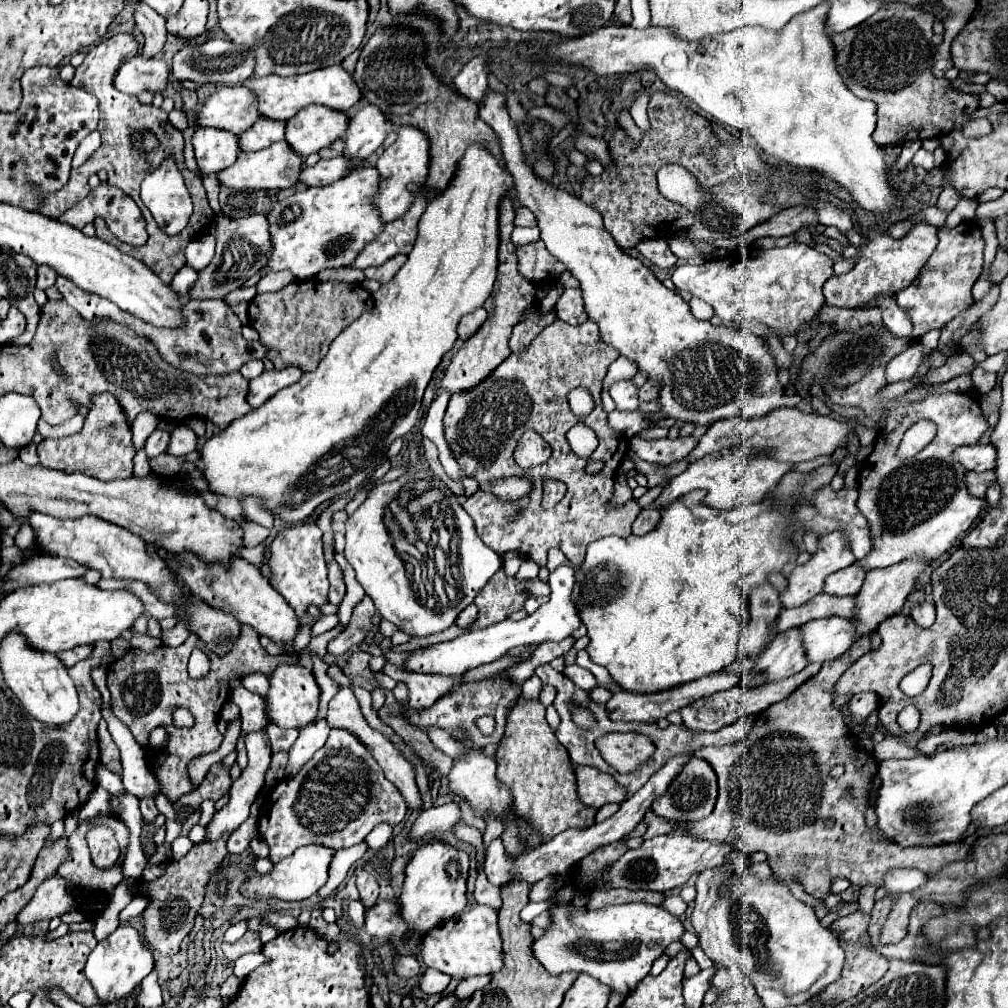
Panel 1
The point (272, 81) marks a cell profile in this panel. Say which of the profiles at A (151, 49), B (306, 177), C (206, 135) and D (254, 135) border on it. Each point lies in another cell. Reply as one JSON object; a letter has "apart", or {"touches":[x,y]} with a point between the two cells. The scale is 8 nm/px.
{"A":"apart","B":"apart","C":"apart","D":{"touches":[272,119]}}

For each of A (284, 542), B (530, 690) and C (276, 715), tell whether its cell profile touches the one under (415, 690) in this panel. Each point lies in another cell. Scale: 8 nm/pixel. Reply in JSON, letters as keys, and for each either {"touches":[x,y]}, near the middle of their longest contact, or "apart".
{"A":"apart","B":"apart","C":"apart"}

